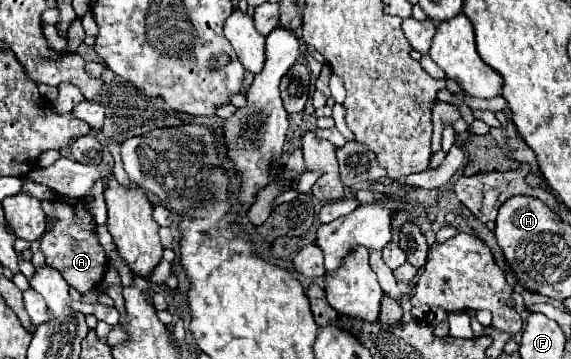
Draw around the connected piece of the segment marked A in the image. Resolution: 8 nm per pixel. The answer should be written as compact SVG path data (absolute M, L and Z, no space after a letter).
M56 192L50 200L42 200L42 208L48 218L48 230L40 240L40 250L46 256L46 264L56 268L64 276L64 280L82 294L100 286L100 282L104 280L104 272L108 268L104 246L98 242L94 216L90 214L86 204L88 202L84 198L70 200L58 196Z

